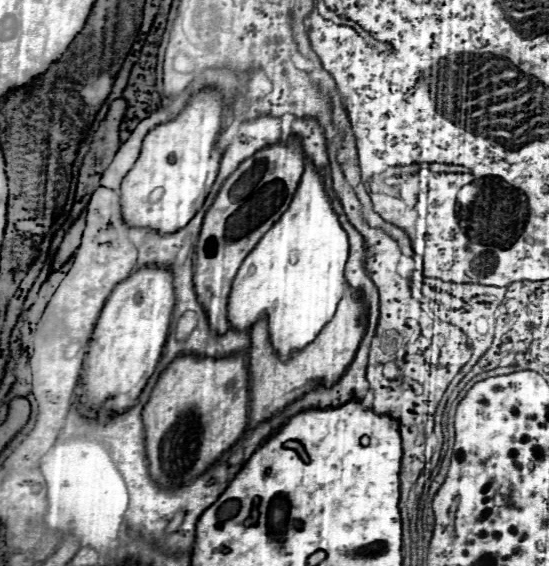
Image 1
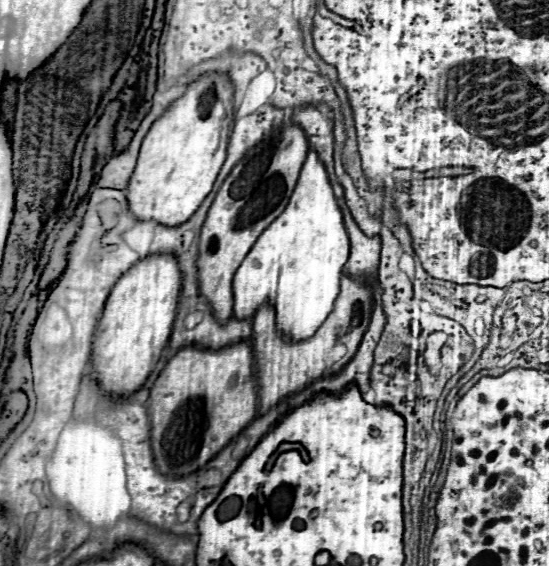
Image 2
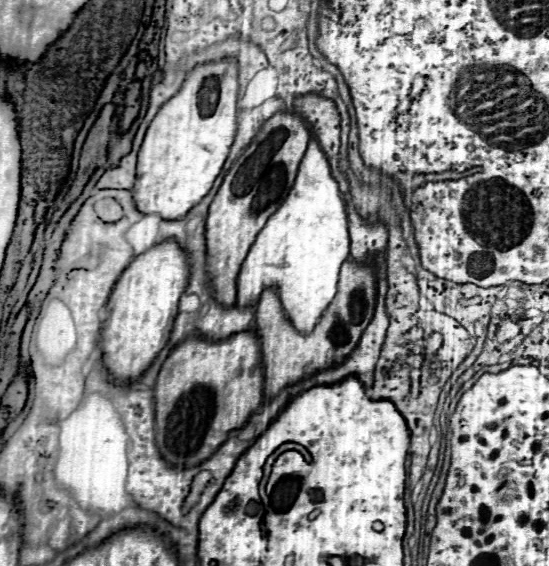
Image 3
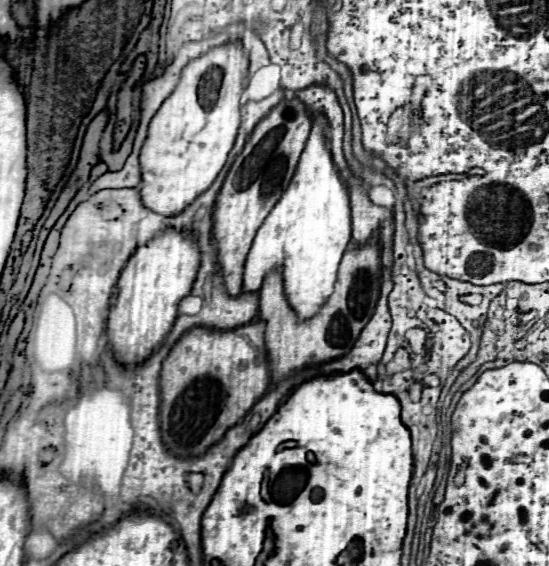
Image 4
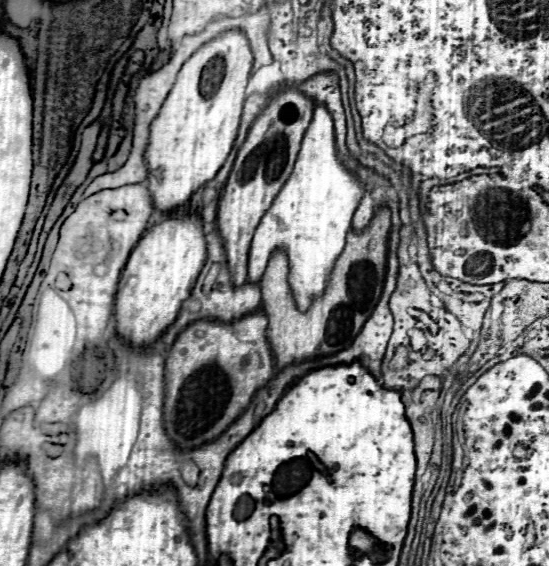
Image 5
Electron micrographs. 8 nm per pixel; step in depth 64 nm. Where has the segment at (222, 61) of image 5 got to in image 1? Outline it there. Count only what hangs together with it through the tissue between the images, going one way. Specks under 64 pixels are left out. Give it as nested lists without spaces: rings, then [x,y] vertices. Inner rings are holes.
[[[198,92],[170,122],[148,132],[140,158],[120,184],[120,212],[130,228],[172,234],[184,228],[202,208],[220,166],[216,142],[220,136],[222,98],[218,92]]]

